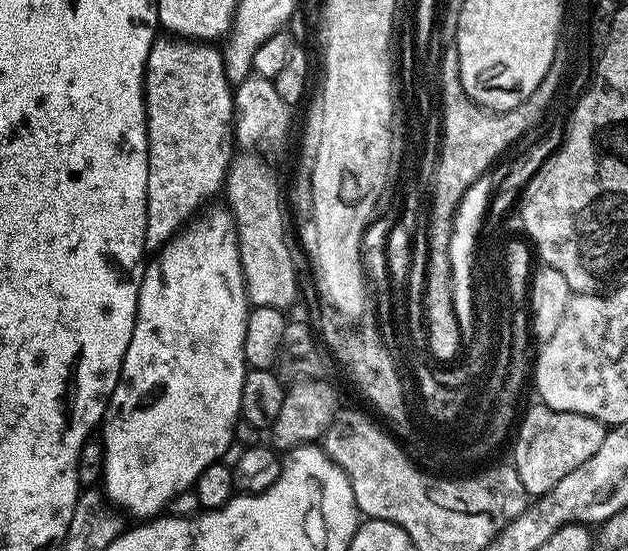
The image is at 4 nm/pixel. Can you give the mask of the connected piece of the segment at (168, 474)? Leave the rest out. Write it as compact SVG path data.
M228 211L202 213L195 219L189 220L175 236L160 246L158 252L153 256L157 257L153 261L151 258L147 262L138 295L134 335L130 335L130 347L126 347L120 378L104 412L102 422L102 430L104 429L104 433L102 432L104 443L102 487L106 493L107 491L110 493L109 498L115 504L120 503L124 508L129 509L136 516L136 519L151 519L163 514L171 499L178 492L191 490L195 486L198 475L202 475L202 471L206 471L208 465L219 461L223 451L234 440L233 433L236 421L241 418L242 383L246 372L244 344L246 343L246 319L250 312L250 305L244 292L244 272L240 262L240 248L236 245L236 222L233 221L231 212Z

